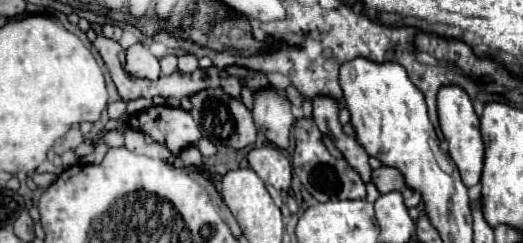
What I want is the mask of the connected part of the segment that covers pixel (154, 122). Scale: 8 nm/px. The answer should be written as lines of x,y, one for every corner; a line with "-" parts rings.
151,106
137,116
129,116
127,126
151,136
157,144
163,144
173,154
179,154
183,148
193,146
201,140
201,132
183,108
173,106

